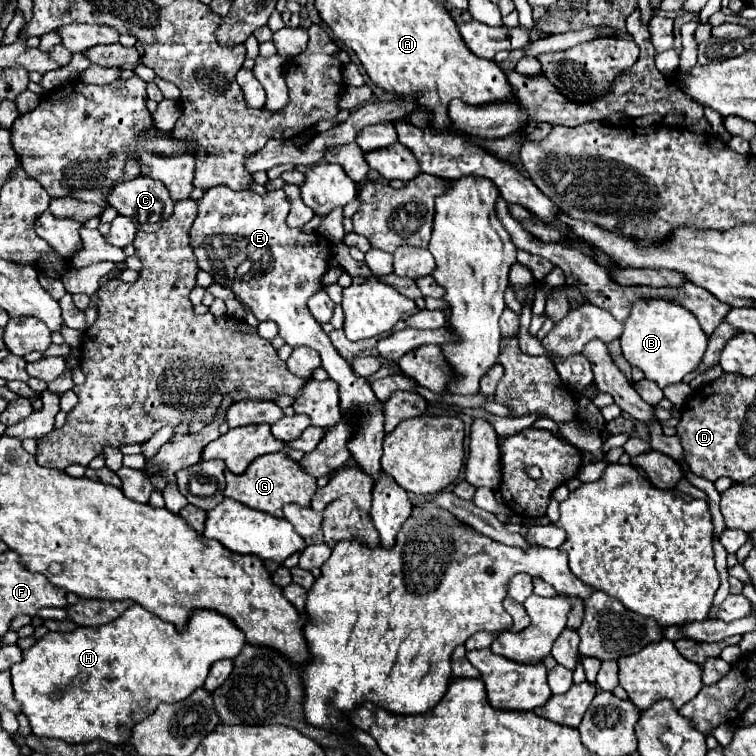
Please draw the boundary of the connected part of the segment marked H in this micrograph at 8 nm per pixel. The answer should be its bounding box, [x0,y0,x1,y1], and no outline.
[11,604,247,744]

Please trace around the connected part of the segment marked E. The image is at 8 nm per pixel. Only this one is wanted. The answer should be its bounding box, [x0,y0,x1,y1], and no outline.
[191,186,383,478]

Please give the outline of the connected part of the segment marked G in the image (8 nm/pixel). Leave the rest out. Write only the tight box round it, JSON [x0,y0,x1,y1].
[225,452,317,518]

